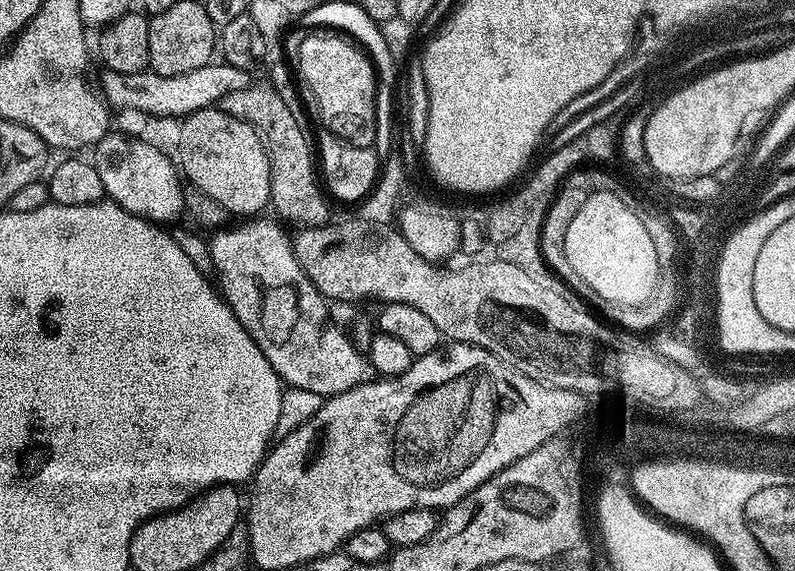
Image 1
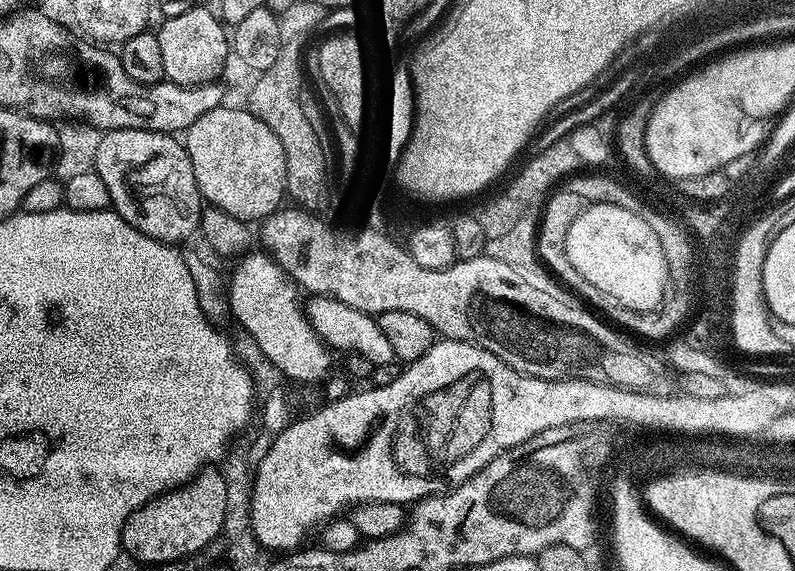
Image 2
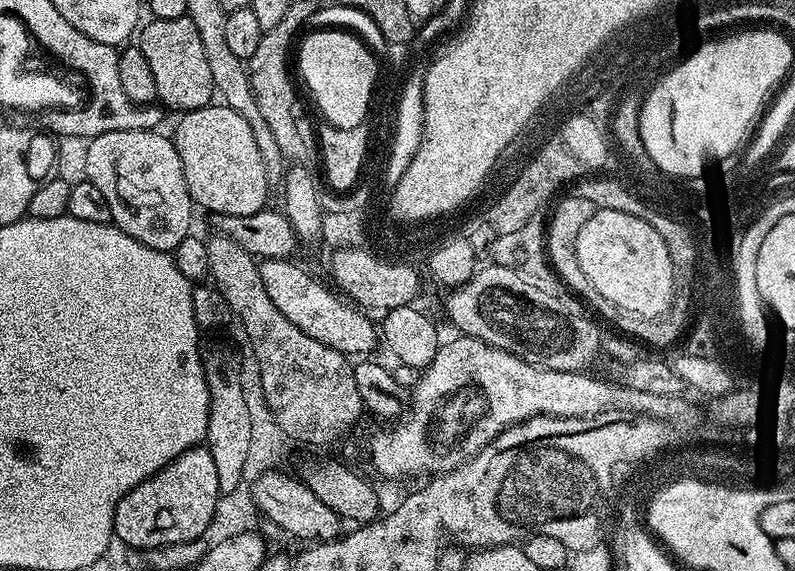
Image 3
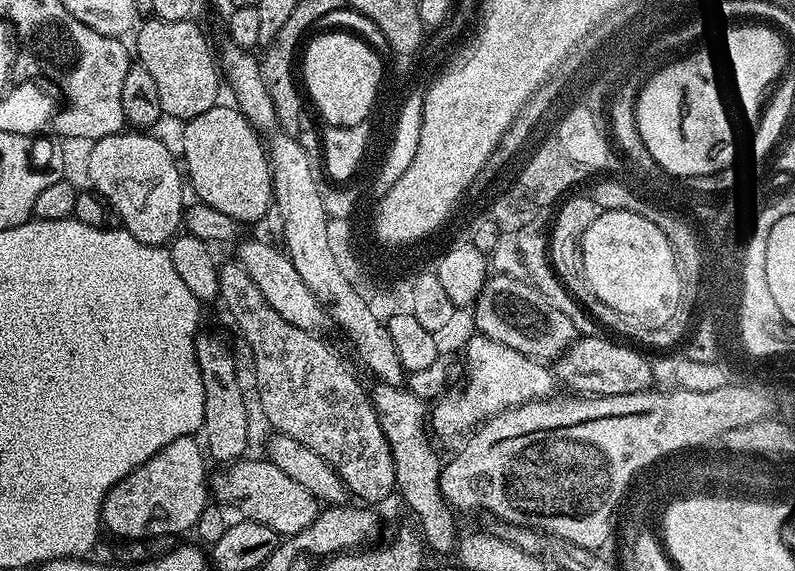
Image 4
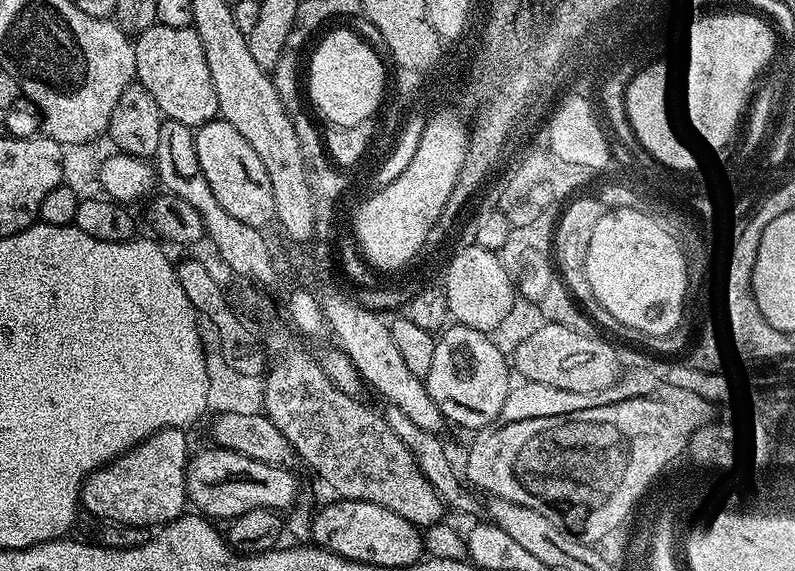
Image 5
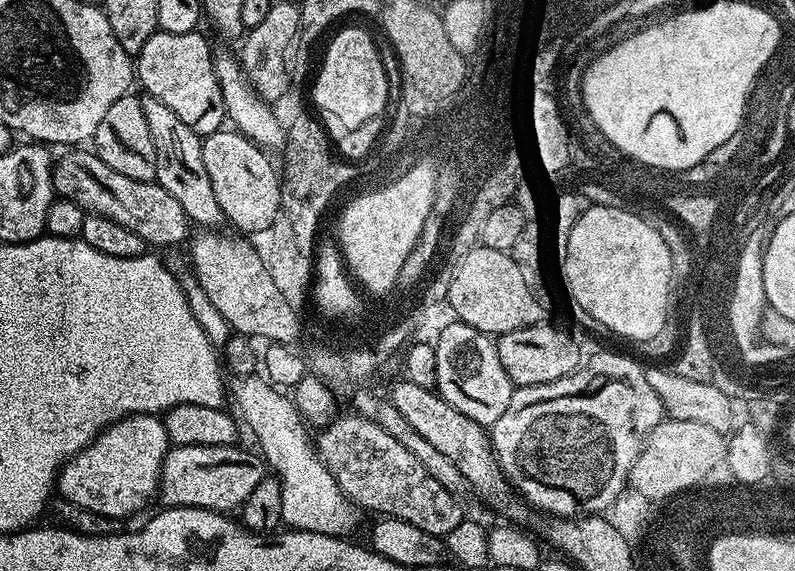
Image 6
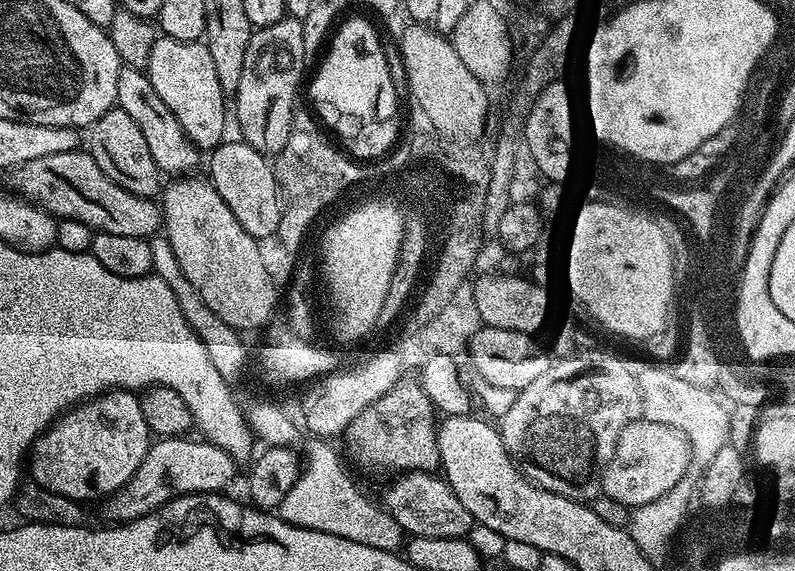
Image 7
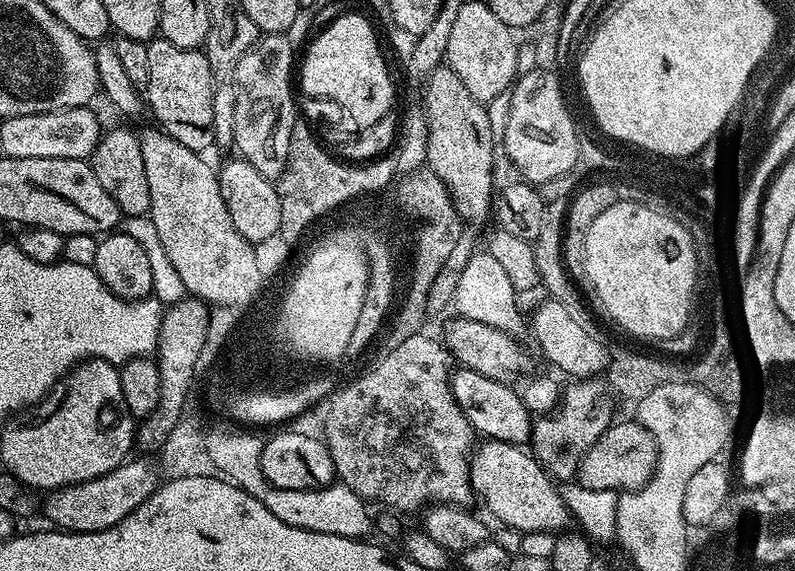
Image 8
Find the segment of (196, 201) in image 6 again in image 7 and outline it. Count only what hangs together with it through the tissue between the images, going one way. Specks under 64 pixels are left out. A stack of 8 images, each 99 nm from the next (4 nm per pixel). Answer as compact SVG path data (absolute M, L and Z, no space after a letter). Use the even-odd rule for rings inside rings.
M121 67L118 74L115 107L126 110L126 114L130 114L132 121L138 125L138 130L142 130L142 135L146 137L146 146L150 149L150 155L153 156L161 173L168 175L169 172L169 177L180 178L197 171L196 163L199 162L201 153L186 134L186 130L182 130L178 118L170 114L170 106L166 106L166 102L162 102L162 98L154 94L154 86L150 82L147 71Z

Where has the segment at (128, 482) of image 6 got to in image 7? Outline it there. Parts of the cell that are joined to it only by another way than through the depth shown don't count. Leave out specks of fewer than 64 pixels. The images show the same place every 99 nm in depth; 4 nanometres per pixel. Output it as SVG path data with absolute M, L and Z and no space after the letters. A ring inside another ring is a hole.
M113 390L69 409L37 436L26 468L32 471L31 483L46 491L79 502L100 502L134 478L142 458L146 458L149 443L140 396L132 390Z

